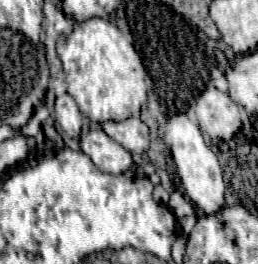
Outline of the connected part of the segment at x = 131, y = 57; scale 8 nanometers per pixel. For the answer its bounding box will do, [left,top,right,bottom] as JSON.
[57,18,147,120]

